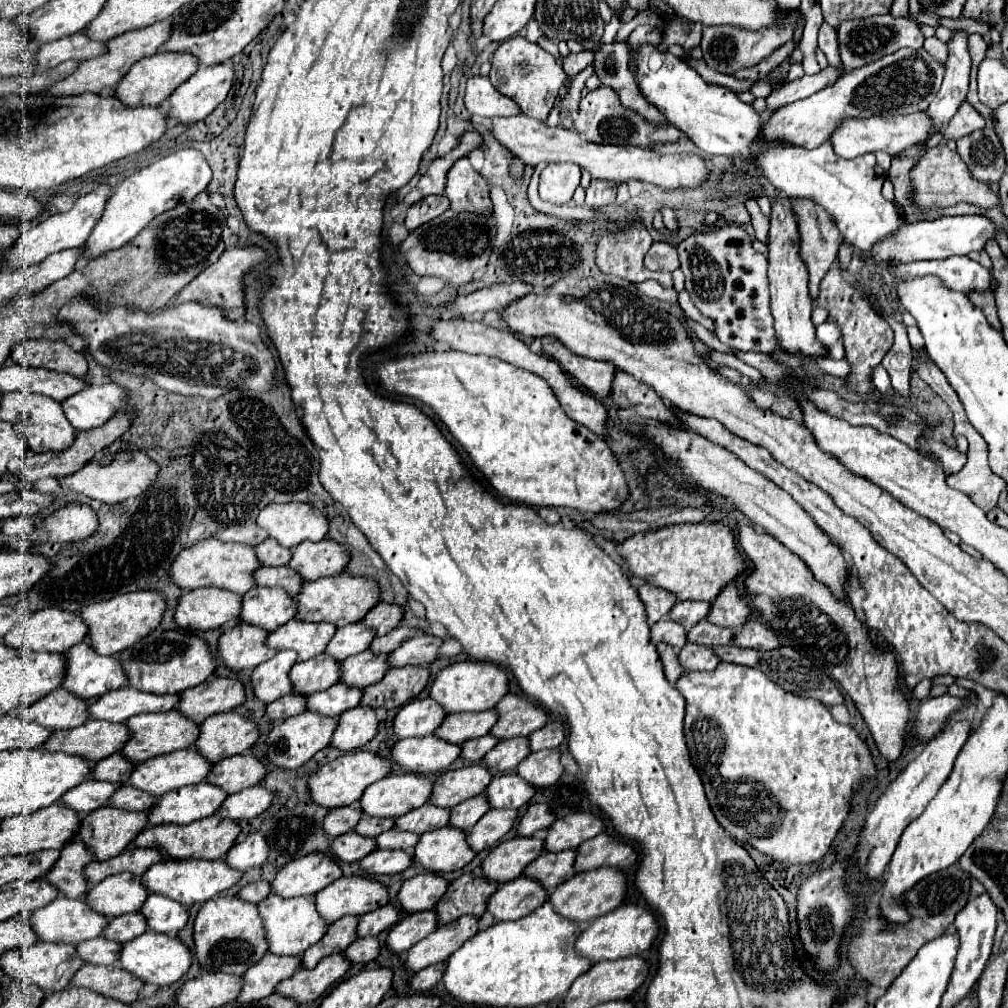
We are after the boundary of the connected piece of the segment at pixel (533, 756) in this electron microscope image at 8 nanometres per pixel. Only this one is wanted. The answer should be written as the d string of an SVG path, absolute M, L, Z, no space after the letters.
M545 749L537 753L529 753L523 763L517 765L517 775L525 779L533 787L549 787L557 783L563 767L559 763L559 753L555 749Z

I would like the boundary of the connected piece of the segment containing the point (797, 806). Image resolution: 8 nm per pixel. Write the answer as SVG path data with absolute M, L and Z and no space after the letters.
M719 663L717 669L713 671L691 671L691 673L683 673L677 681L677 691L685 697L685 701L689 703L689 729L685 729L685 739L687 739L687 747L691 753L691 761L699 773L699 777L703 779L705 785L705 793L707 799L711 803L711 809L717 817L717 821L721 823L721 827L739 843L749 843L751 847L755 847L757 851L777 859L777 861L789 861L789 863L813 863L817 859L821 859L829 847L831 841L835 839L837 831L841 829L847 811L849 811L849 799L853 793L853 787L875 775L875 765L873 759L869 755L867 745L859 739L859 735L849 727L849 725L841 725L837 721L833 721L829 709L819 703L817 699L803 699L797 697L793 693L783 691L781 687L777 687L773 681L769 681L761 671L757 671L755 667L745 667L745 665L731 665L731 663Z

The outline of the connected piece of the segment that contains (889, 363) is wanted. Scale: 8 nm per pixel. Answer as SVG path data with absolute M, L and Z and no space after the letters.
M885 317L891 329L895 331L895 343L889 349L889 353L883 357L881 365L887 369L891 377L893 389L901 395L901 399L907 403L909 401L909 373L911 373L911 361L913 361L913 351L907 339L907 329L899 325L895 319Z

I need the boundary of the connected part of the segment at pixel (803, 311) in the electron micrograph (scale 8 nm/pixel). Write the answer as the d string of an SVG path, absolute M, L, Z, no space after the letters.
M773 203L771 207L771 229L769 229L769 289L771 289L771 313L775 319L775 331L779 337L779 345L781 349L795 353L799 351L801 355L813 357L813 355L825 355L825 347L821 347L821 343L817 343L813 331L813 323L811 323L811 299L809 299L809 289L807 289L807 265L801 259L799 253L799 225L797 225L797 217L795 213L781 205L781 203Z

